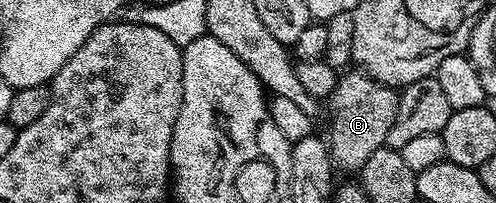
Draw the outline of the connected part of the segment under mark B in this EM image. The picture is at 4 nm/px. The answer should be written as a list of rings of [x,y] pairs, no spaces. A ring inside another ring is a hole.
[[[344,72],[336,80],[329,98],[331,104],[329,148],[331,164],[336,170],[344,169],[347,173],[358,174],[365,167],[369,155],[386,146],[389,127],[393,127],[393,119],[397,115],[399,93],[390,85],[374,81],[367,73],[351,72]]]

